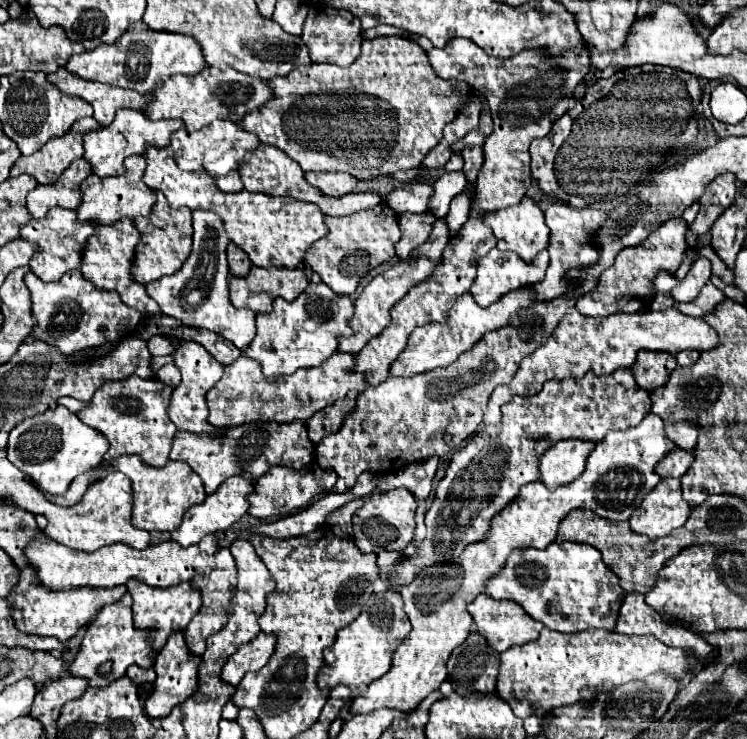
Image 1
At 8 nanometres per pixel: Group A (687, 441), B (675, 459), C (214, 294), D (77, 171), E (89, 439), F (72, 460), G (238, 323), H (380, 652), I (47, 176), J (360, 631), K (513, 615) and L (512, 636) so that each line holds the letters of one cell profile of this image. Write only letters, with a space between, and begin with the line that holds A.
A
B
C G
D
E F
H J
I
K L

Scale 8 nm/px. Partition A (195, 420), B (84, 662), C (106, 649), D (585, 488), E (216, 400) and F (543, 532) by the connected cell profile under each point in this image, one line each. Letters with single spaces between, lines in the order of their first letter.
A
B C
D F
E

